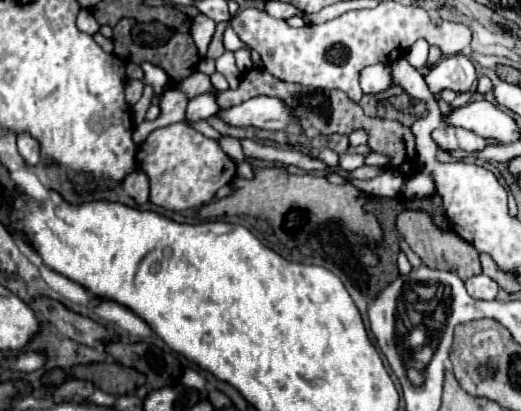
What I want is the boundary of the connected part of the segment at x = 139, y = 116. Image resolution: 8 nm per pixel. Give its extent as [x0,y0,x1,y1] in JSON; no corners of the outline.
[132,85,153,125]

